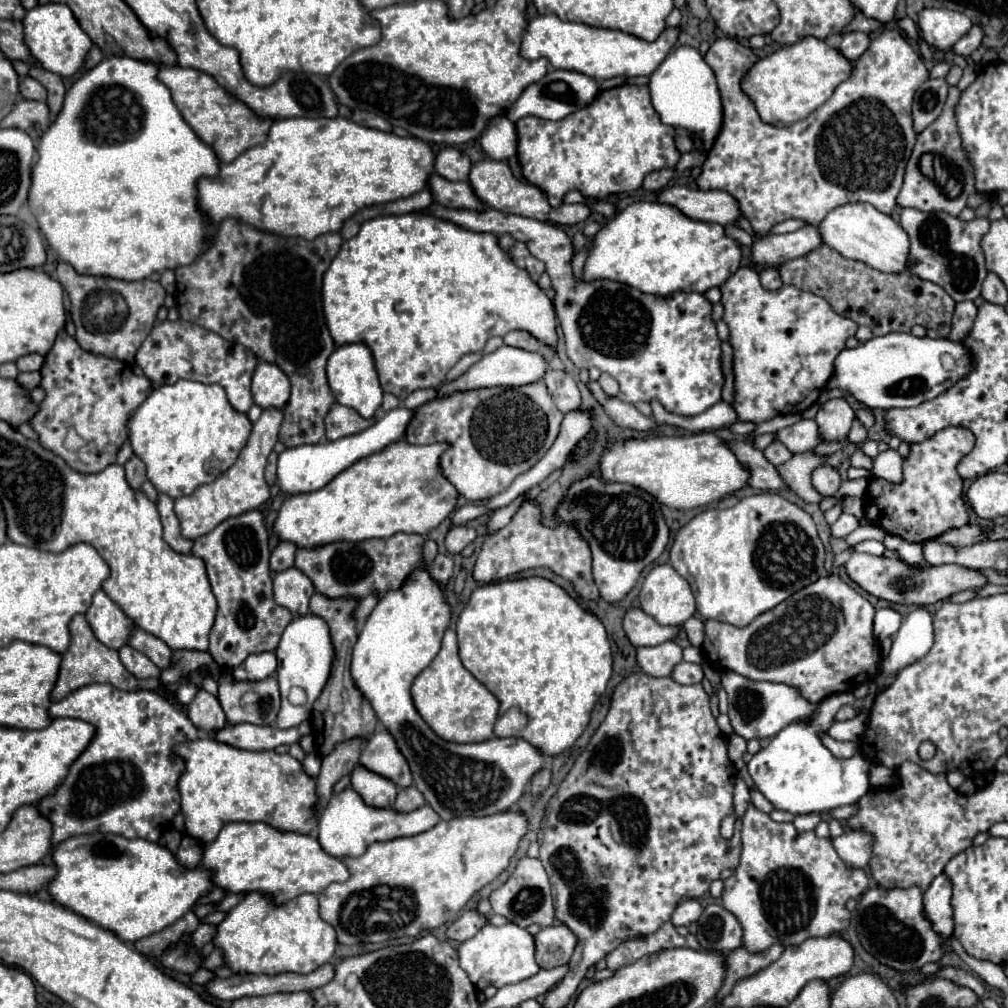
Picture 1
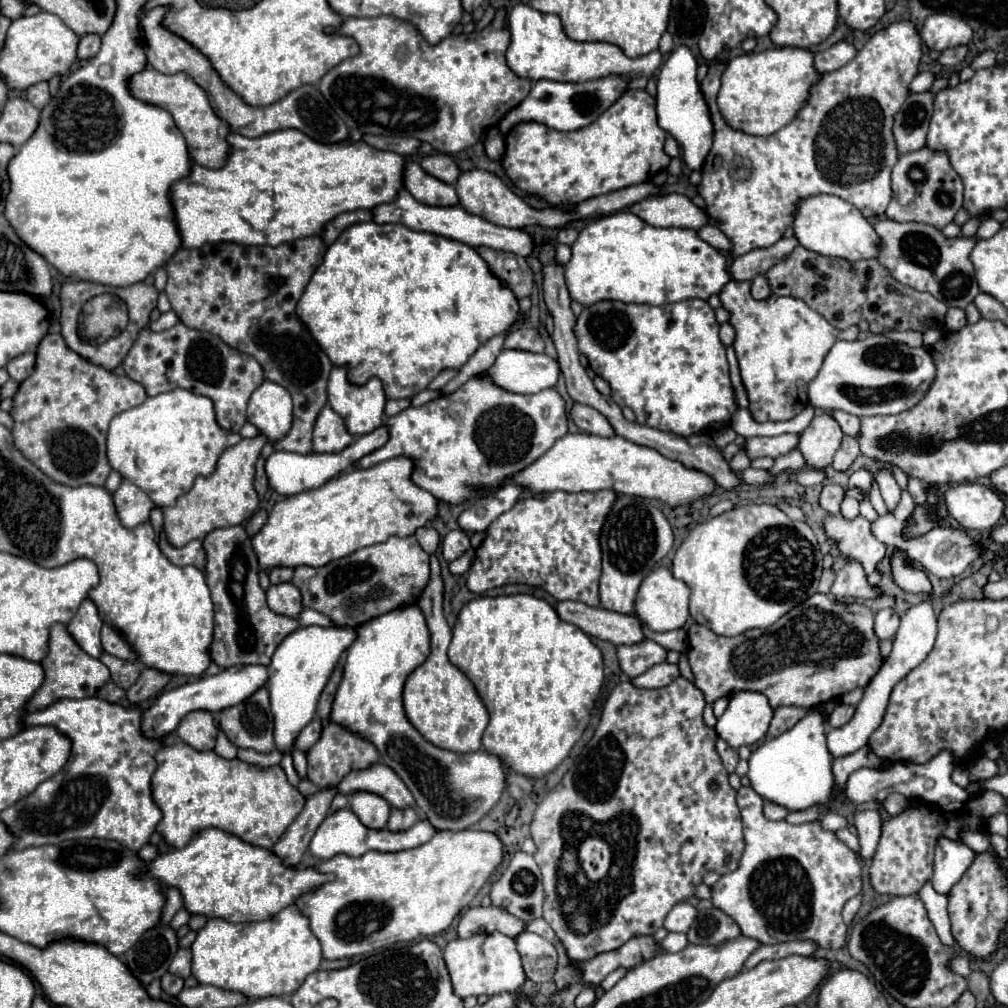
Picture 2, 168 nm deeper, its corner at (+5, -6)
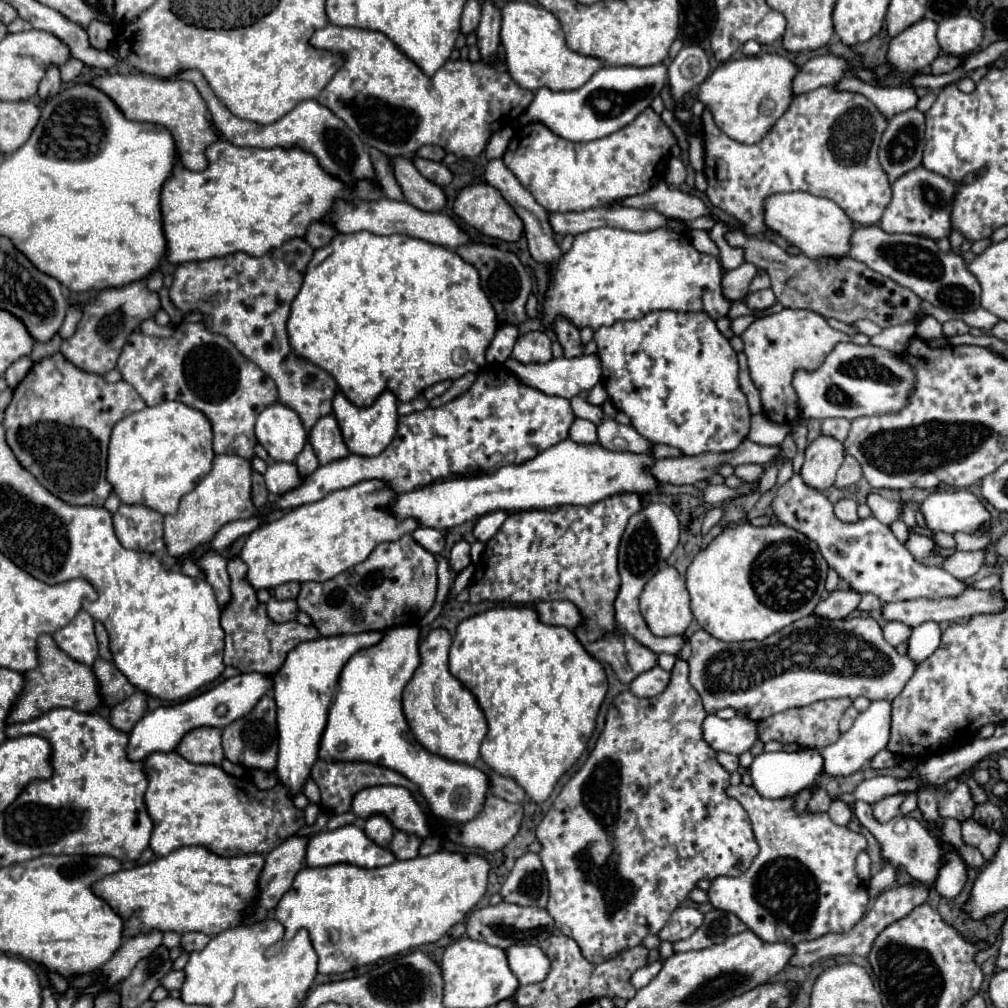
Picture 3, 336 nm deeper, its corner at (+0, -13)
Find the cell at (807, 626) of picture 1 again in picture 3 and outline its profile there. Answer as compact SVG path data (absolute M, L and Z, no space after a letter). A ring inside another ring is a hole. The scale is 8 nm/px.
M809 615L769 635L763 641L743 641L743 643L723 643L711 637L707 631L699 629L691 635L689 643L693 651L691 659L687 661L689 683L701 695L705 711L717 713L719 709L733 707L735 711L747 715L753 721L767 719L791 707L807 707L823 699L837 699L837 697L857 699L863 695L869 701L875 701L875 699L893 701L915 671L915 663L907 655L899 655L895 647L891 647L883 639L881 627L873 617L847 617L847 619L827 621L823 617ZM735 651L739 651L745 657L741 669L737 669Z

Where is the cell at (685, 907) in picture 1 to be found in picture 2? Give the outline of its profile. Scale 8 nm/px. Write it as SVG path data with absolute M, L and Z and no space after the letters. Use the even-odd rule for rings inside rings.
M680 902L666 914L664 928L668 932L688 932L694 918L696 918L696 908L688 902Z

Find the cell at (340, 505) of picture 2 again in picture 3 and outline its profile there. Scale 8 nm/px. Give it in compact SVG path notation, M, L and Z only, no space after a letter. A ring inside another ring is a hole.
M381 479L361 481L347 489L337 489L315 503L307 503L291 509L281 519L265 523L255 529L239 557L247 563L247 579L255 589L273 589L287 581L329 581L341 571L363 563L377 543L397 541L401 535L413 533L417 519L393 519L389 511L381 511L389 499L397 495L391 487L385 487Z

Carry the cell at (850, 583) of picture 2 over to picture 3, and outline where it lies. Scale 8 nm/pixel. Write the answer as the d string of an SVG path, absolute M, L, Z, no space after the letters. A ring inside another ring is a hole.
M837 589L815 607L815 615L825 619L845 619L851 611L857 609L859 601L861 601L861 593L853 589L845 589L845 591Z

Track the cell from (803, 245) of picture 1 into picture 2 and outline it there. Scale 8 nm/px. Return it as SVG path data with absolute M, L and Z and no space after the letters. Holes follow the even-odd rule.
M780 238L774 246L770 248L758 248L752 250L744 256L738 256L730 264L730 276L732 280L752 280L758 274L764 274L772 264L788 256L794 248L798 246L798 240L792 238Z

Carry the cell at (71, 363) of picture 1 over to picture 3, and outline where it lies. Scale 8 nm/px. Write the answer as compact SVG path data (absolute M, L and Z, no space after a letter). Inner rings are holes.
M55 353L35 363L27 377L17 385L13 401L5 409L3 425L7 431L7 443L13 449L15 457L27 471L37 477L37 481L45 489L71 505L103 505L107 495L111 493L111 483L105 477L111 429L117 421L135 411L141 411L143 407L145 401L129 383L109 383L99 375L81 371L61 353Z

